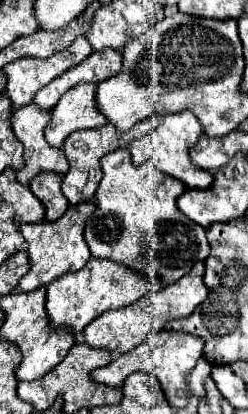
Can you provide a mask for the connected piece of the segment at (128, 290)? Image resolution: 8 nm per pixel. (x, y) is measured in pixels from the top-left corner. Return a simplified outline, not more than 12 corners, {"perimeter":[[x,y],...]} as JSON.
{"perimeter":[[89,259],[47,285],[55,329],[83,329],[161,283],[121,263]]}

